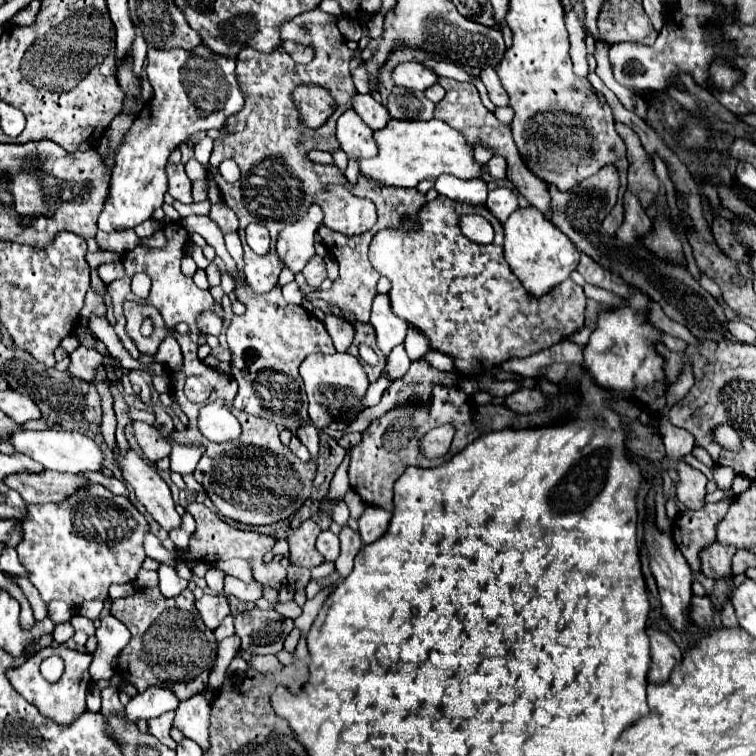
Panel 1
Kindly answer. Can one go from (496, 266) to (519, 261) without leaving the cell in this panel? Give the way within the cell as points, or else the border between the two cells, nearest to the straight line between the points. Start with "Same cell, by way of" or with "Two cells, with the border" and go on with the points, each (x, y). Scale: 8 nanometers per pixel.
Two cells, with the border (503, 224), (504, 257), (512, 273), (518, 277), (520, 283), (524, 286), (525, 292), (540, 298), (552, 291), (556, 285), (570, 278)

